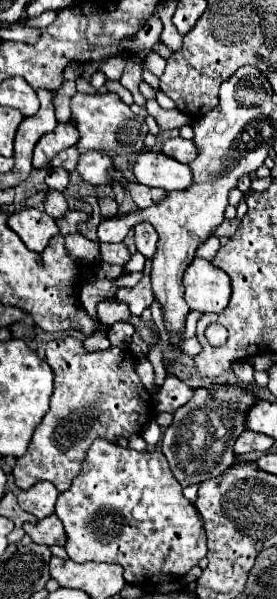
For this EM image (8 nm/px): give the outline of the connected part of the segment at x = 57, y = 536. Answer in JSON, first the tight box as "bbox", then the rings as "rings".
{"bbox":[23,515,67,545],"rings":[[[49,515],[41,521],[37,521],[37,525],[31,525],[31,523],[25,523],[23,525],[23,531],[33,539],[33,543],[37,545],[65,545],[67,541],[67,535],[65,535],[65,529],[61,525],[61,519],[57,515]]]}

